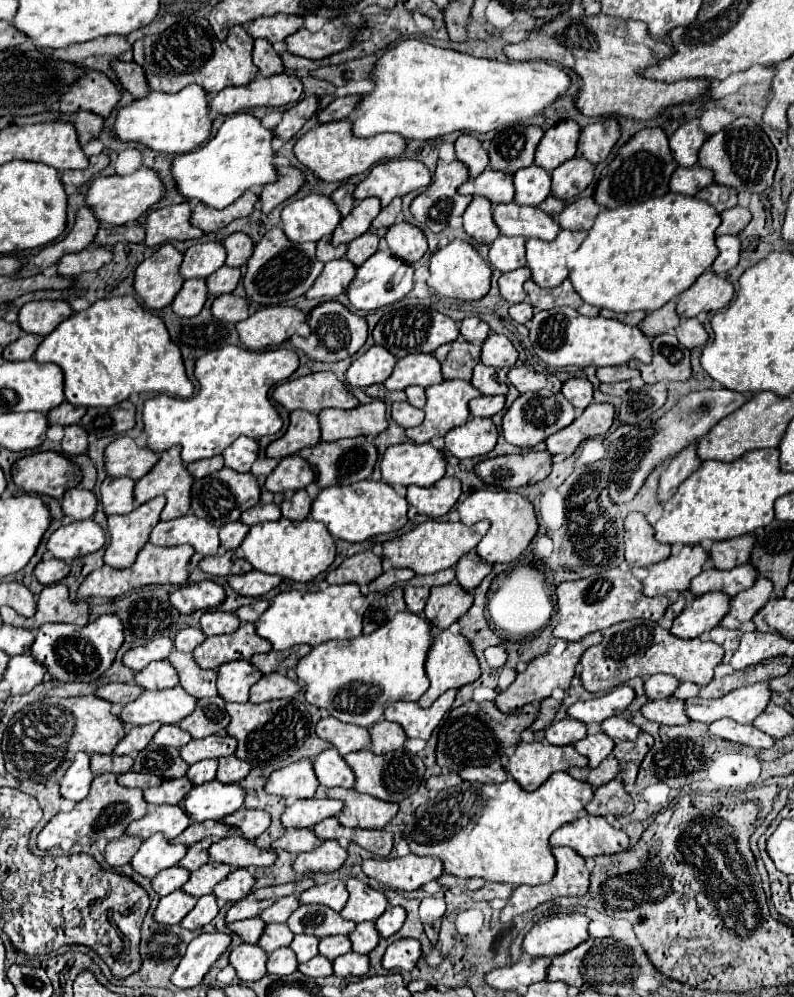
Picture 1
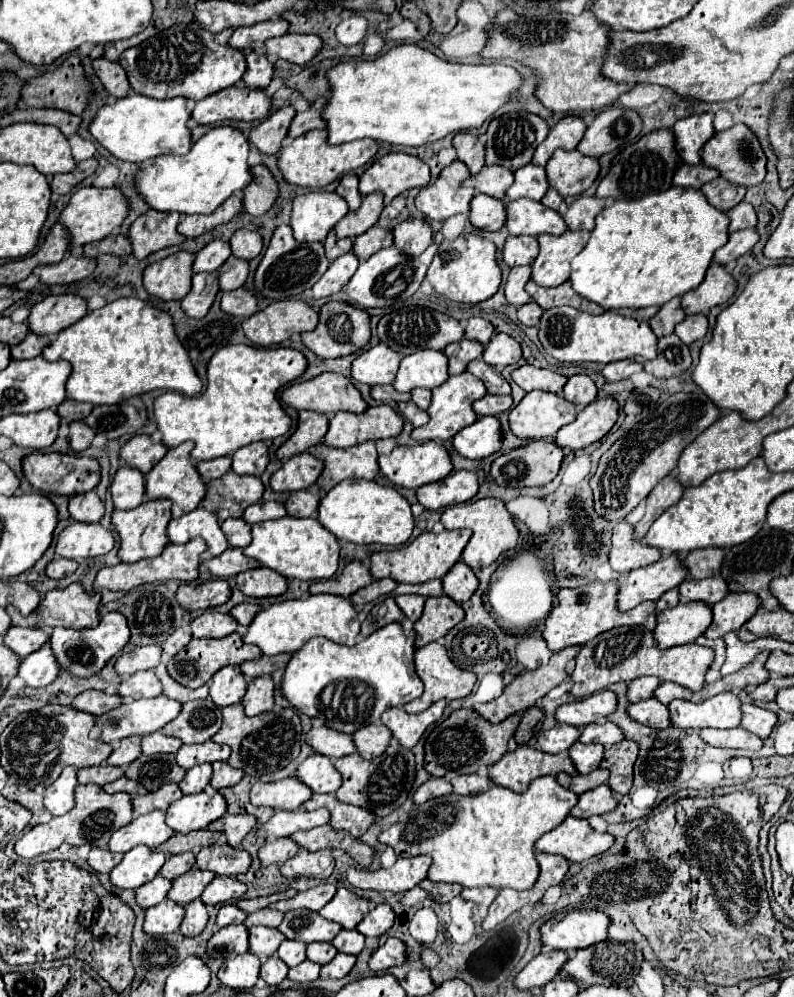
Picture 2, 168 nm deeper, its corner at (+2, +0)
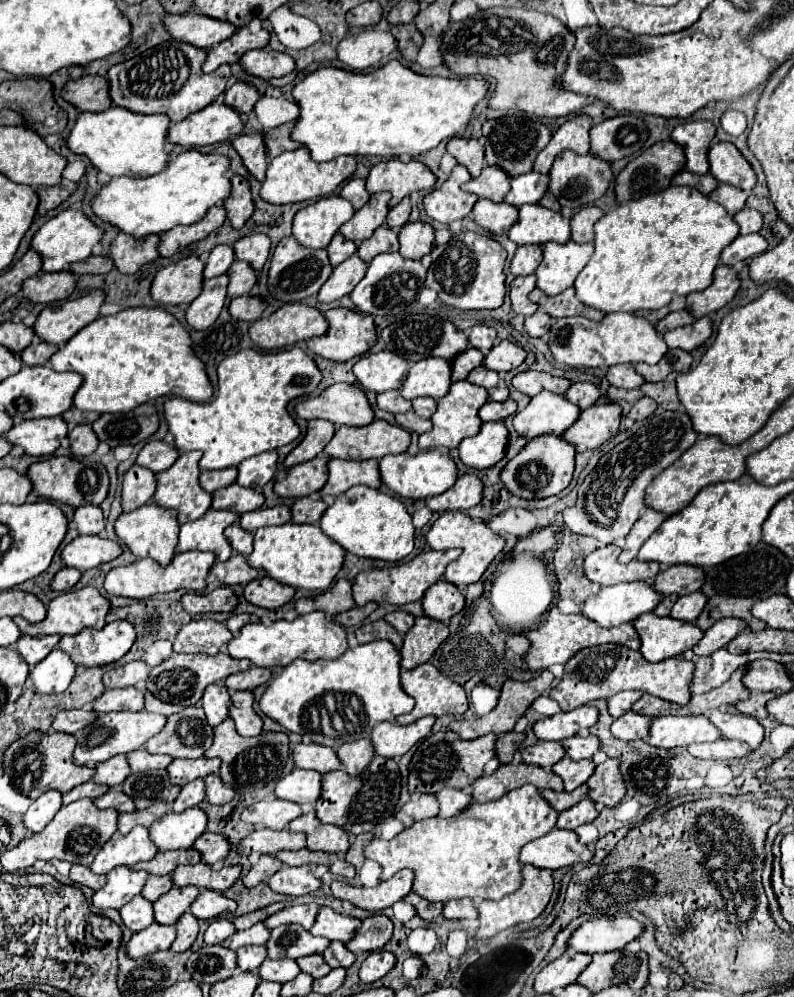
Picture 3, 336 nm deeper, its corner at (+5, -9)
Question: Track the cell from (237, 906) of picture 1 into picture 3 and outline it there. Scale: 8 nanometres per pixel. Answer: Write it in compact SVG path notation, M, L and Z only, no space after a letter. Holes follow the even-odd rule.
M218 918L218 920L214 920L214 922L208 926L208 930L206 930L206 934L204 934L204 942L206 942L206 944L222 944L228 936L232 936L232 932L236 932L232 920L228 920L228 918Z

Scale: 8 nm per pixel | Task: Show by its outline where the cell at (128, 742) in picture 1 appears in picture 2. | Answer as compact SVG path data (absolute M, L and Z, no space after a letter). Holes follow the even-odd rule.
M125 737L125 739L119 743L119 747L109 755L107 763L109 763L109 765L115 765L115 767L123 767L123 765L129 765L131 761L135 761L135 759L141 755L139 739L141 739L141 737Z

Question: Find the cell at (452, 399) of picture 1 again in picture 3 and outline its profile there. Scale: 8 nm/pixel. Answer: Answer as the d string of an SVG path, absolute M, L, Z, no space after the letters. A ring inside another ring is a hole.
M460 380L460 382L454 382L450 386L450 392L438 400L438 408L436 412L432 414L432 430L430 432L424 432L420 438L418 438L418 446L422 450L430 450L430 448L456 448L460 444L460 440L468 438L468 436L474 436L478 434L480 426L482 426L482 420L478 418L478 410L480 406L484 406L488 400L488 394L482 386L476 386L476 384L470 384L468 380Z

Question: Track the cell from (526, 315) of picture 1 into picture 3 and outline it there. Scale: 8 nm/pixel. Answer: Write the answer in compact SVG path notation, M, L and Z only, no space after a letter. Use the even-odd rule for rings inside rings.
M536 310L532 316L526 318L524 322L524 330L530 334L530 336L544 336L548 332L552 324L552 318L544 312L544 310Z

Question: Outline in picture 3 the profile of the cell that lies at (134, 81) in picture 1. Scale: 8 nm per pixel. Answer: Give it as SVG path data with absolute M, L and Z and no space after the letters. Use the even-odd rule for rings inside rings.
M82 76L78 80L70 80L62 90L62 98L74 104L80 112L102 112L112 106L108 80L102 76Z

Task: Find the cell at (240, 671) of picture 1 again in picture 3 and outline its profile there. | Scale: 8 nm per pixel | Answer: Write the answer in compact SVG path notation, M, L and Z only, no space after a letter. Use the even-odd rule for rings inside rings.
M210 684L202 696L202 708L206 712L206 720L210 726L218 726L228 716L230 694L222 684Z

